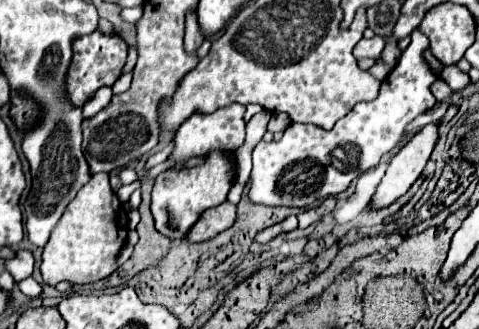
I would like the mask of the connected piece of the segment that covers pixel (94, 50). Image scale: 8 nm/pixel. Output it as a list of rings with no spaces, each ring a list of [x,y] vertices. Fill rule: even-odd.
[[[96,30],[92,36],[84,36],[76,40],[74,56],[72,56],[72,68],[68,70],[68,94],[76,104],[84,104],[100,86],[112,86],[124,66],[126,60],[126,42],[120,36],[106,36],[100,30]]]

